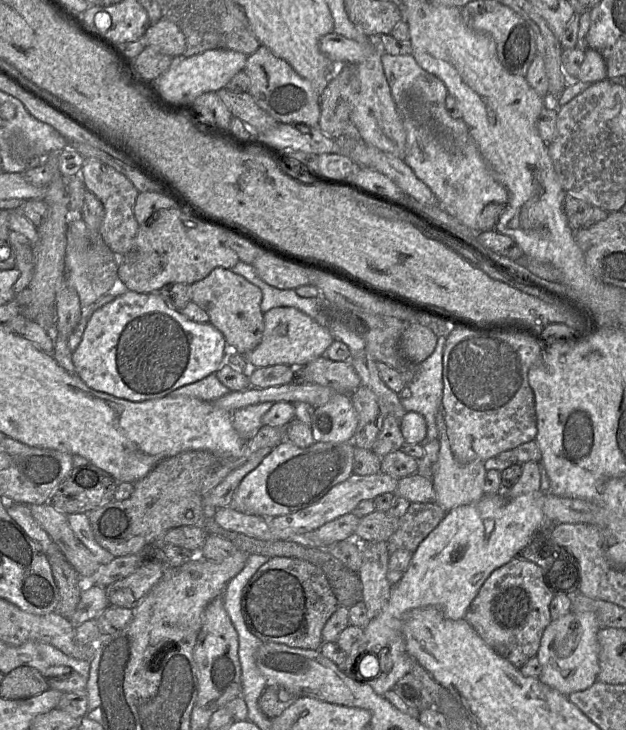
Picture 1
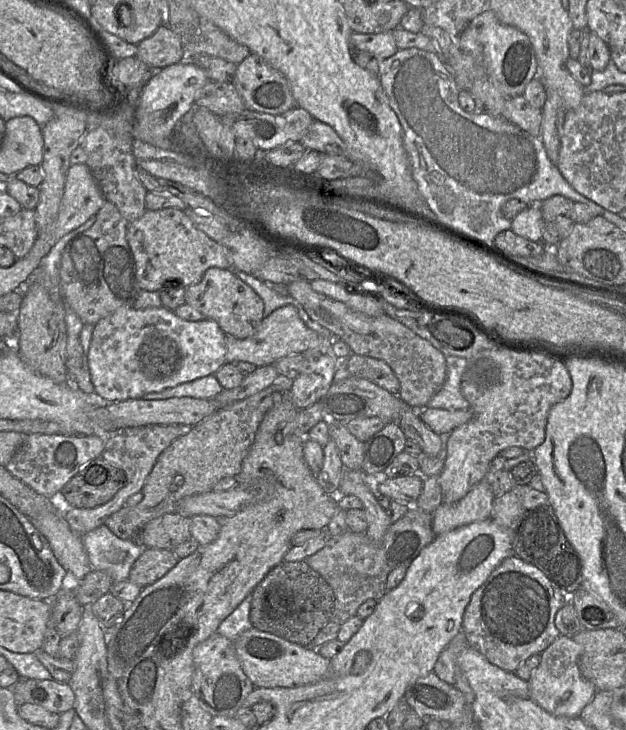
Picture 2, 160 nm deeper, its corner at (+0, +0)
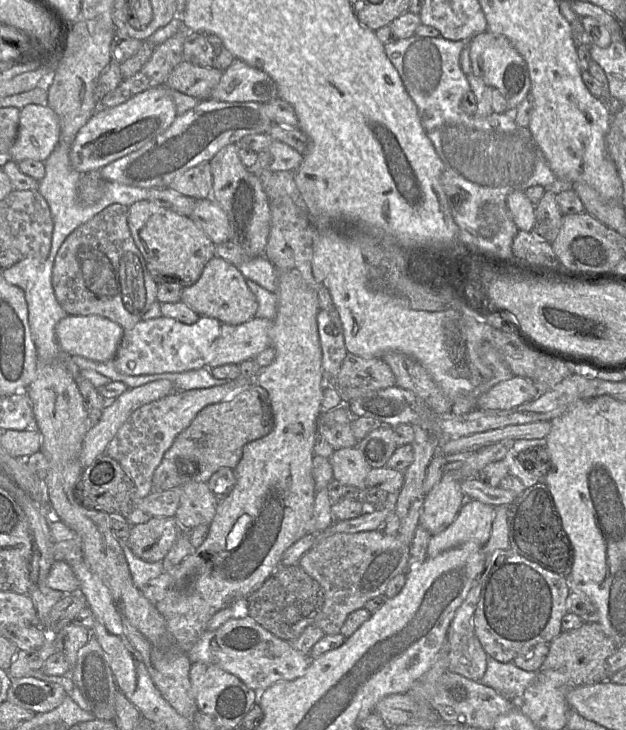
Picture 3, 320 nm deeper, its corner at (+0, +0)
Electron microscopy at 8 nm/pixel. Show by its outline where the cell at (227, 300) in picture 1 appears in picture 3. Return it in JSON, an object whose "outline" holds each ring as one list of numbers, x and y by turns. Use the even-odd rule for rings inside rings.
{"outline":[[214,256,205,265,199,279,182,289,181,301,199,316,217,319,221,324,240,325,253,319,258,309,257,299,246,284,238,268,226,260]]}

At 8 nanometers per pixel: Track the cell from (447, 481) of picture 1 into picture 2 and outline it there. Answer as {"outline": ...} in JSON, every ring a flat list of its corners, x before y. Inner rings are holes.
{"outline":[[484,479,459,501,442,502,432,515,432,530,435,536,474,522,490,519,494,497,488,479]]}

